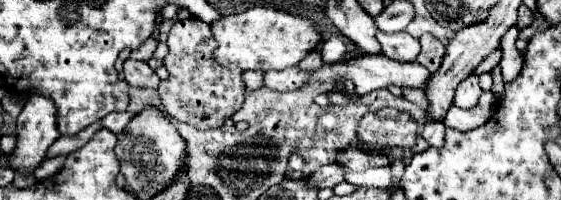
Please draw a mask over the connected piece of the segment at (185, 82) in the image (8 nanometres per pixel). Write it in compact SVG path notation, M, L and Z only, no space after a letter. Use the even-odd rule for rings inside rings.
M191 16L177 20L167 38L169 54L163 64L169 70L169 78L161 80L159 96L171 118L189 122L201 130L221 126L243 106L245 84L241 80L239 66L221 66L213 62L211 54L215 50L215 40L211 36L209 24Z

